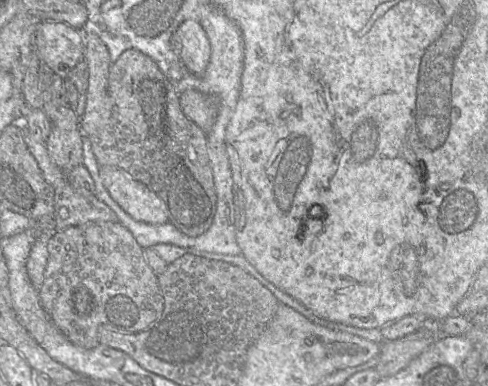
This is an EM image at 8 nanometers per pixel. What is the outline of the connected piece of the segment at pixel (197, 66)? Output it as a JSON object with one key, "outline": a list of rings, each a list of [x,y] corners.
{"outline":[[[187,20],[177,31],[182,61],[195,75],[203,74],[211,56],[211,46],[205,30],[197,21]]]}

